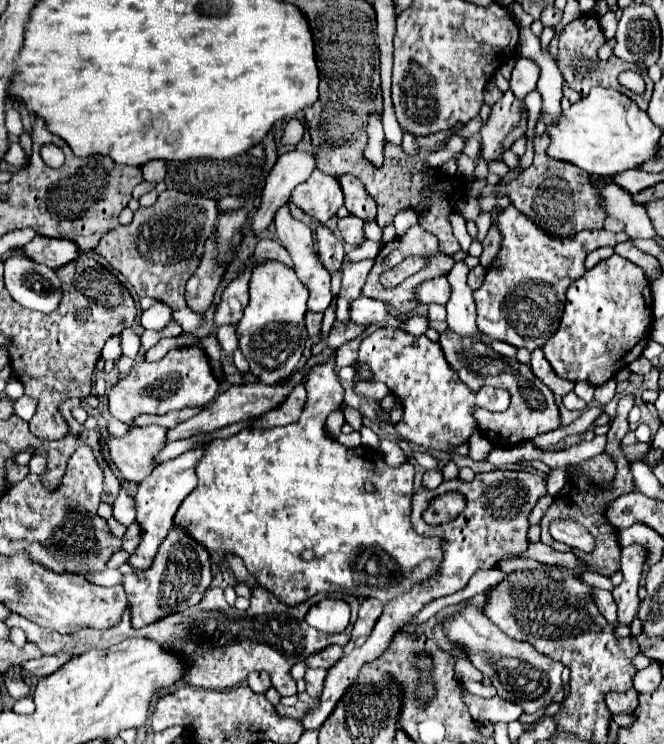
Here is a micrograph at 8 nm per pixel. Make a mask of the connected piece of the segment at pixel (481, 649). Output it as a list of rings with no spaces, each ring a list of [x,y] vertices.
[[[468,606],[462,614],[456,614],[452,620],[444,622],[444,630],[450,640],[464,646],[470,662],[492,680],[494,688],[498,690],[498,696],[506,698],[508,702],[516,702],[526,714],[534,714],[540,708],[552,704],[554,696],[562,690],[562,662],[540,654],[528,642],[508,638],[474,606]]]

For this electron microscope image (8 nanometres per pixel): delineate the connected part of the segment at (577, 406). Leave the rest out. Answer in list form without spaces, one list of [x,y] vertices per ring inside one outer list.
[[[573,391],[569,392],[562,398],[564,406],[569,410],[584,410],[587,404],[580,399]]]

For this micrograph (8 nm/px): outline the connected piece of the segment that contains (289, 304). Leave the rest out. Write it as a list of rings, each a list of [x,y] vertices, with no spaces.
[[[264,260],[254,266],[250,284],[250,302],[238,324],[238,342],[250,362],[250,372],[264,384],[276,384],[298,364],[308,332],[304,326],[308,288],[296,278],[294,268],[280,260]]]

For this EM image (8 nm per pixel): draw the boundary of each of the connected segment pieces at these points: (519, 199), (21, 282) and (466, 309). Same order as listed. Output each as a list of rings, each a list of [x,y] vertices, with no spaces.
[[[548,134],[534,138],[534,162],[528,170],[524,170],[514,182],[500,190],[502,196],[510,196],[512,204],[530,218],[538,228],[556,238],[570,238],[582,230],[600,230],[604,226],[606,214],[598,208],[596,190],[592,190],[588,182],[588,174],[578,166],[568,162],[556,162],[556,158],[548,158]]]
[[[10,248],[10,256],[4,262],[4,284],[10,296],[38,312],[52,312],[60,302],[60,280],[56,272],[48,266],[32,262],[26,254],[20,254],[22,248]]]
[[[456,262],[448,274],[448,280],[452,284],[452,296],[446,304],[446,310],[448,310],[446,322],[452,332],[460,336],[482,338],[484,342],[484,336],[476,326],[476,308],[474,308],[472,290],[466,284],[466,276],[468,276],[468,266],[464,262]]]

